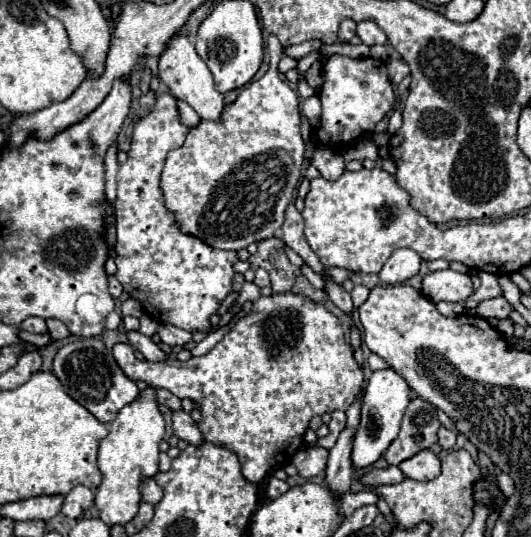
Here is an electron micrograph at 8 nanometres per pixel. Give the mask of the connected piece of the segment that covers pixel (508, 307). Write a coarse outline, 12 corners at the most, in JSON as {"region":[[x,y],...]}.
{"region":[[500,298],[466,310],[482,318],[510,318],[514,306]]}

